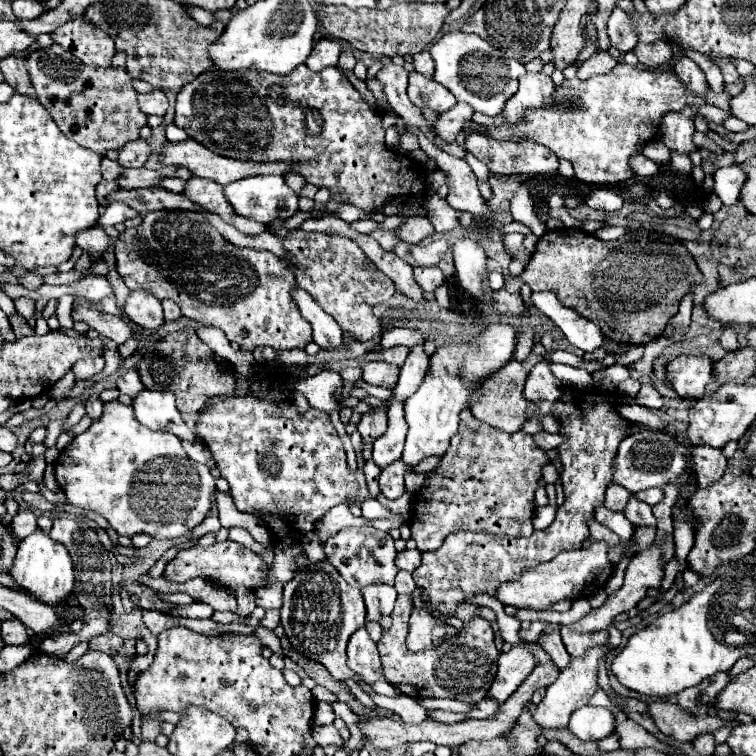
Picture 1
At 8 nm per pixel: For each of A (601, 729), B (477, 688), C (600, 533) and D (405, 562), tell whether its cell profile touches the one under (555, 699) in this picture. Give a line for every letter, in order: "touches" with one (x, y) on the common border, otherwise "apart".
A: touches (574, 711)
B: apart
C: apart
D: apart

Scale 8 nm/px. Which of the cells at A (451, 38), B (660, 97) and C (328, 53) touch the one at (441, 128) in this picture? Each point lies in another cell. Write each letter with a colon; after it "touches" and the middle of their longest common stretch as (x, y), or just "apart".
A: touches (467, 104)
B: touches (464, 123)
C: apart

